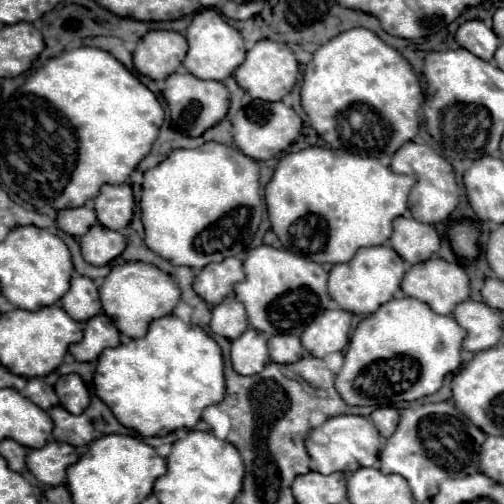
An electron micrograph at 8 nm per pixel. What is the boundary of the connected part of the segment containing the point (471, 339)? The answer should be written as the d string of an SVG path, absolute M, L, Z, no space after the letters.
M466 300L454 308L456 322L468 332L462 348L470 352L488 350L498 344L502 336L502 316L484 302Z

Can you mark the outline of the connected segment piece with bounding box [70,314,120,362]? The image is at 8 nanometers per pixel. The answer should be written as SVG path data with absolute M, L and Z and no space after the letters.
M98 314L86 322L84 338L70 346L70 354L78 362L94 362L104 348L116 348L120 344L120 334L108 320L108 316Z

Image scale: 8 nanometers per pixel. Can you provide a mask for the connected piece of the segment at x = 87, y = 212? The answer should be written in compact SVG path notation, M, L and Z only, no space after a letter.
M80 206L80 208L68 208L68 210L60 210L58 212L58 226L62 232L70 234L70 236L84 236L84 232L88 232L88 228L92 228L92 224L96 224L96 212L88 206Z

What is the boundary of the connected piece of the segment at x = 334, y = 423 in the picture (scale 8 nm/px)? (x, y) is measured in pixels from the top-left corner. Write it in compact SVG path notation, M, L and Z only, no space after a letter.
M334 416L328 418L320 428L312 430L308 436L308 454L312 458L314 470L320 474L346 472L352 474L364 466L378 464L378 452L382 448L382 438L376 426L366 416Z

